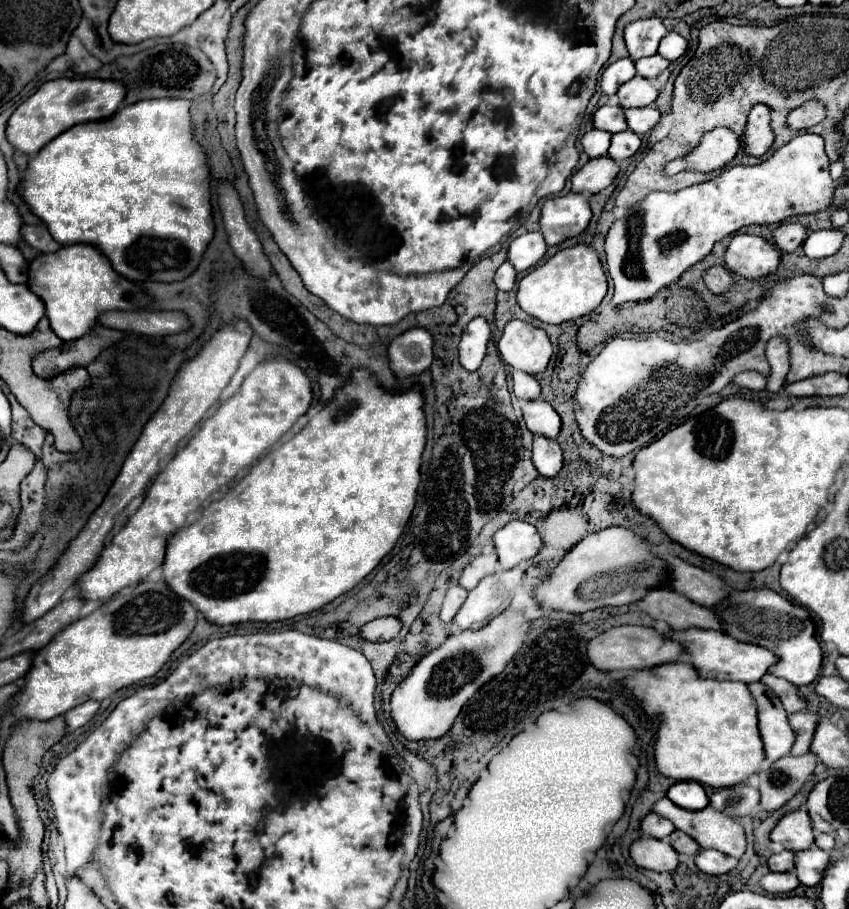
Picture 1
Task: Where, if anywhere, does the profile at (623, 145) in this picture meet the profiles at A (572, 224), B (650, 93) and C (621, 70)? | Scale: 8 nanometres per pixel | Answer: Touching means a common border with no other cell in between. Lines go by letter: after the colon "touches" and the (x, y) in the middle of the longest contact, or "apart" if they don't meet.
A: apart
B: apart
C: apart

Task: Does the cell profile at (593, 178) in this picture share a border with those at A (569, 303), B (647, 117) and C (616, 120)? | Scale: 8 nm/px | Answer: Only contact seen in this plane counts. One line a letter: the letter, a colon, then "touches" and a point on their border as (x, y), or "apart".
A: apart
B: apart
C: apart

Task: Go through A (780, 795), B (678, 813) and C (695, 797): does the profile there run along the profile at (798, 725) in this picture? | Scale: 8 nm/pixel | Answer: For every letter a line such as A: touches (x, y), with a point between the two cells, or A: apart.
A: touches (798, 755)
B: apart
C: apart

